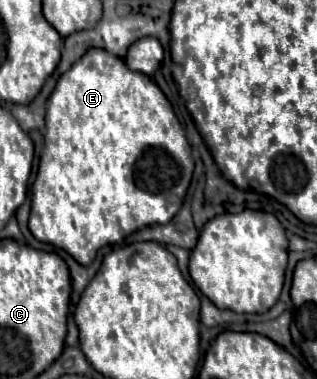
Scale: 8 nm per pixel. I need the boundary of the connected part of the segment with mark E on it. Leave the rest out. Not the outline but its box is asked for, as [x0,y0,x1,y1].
[31,48,193,266]

